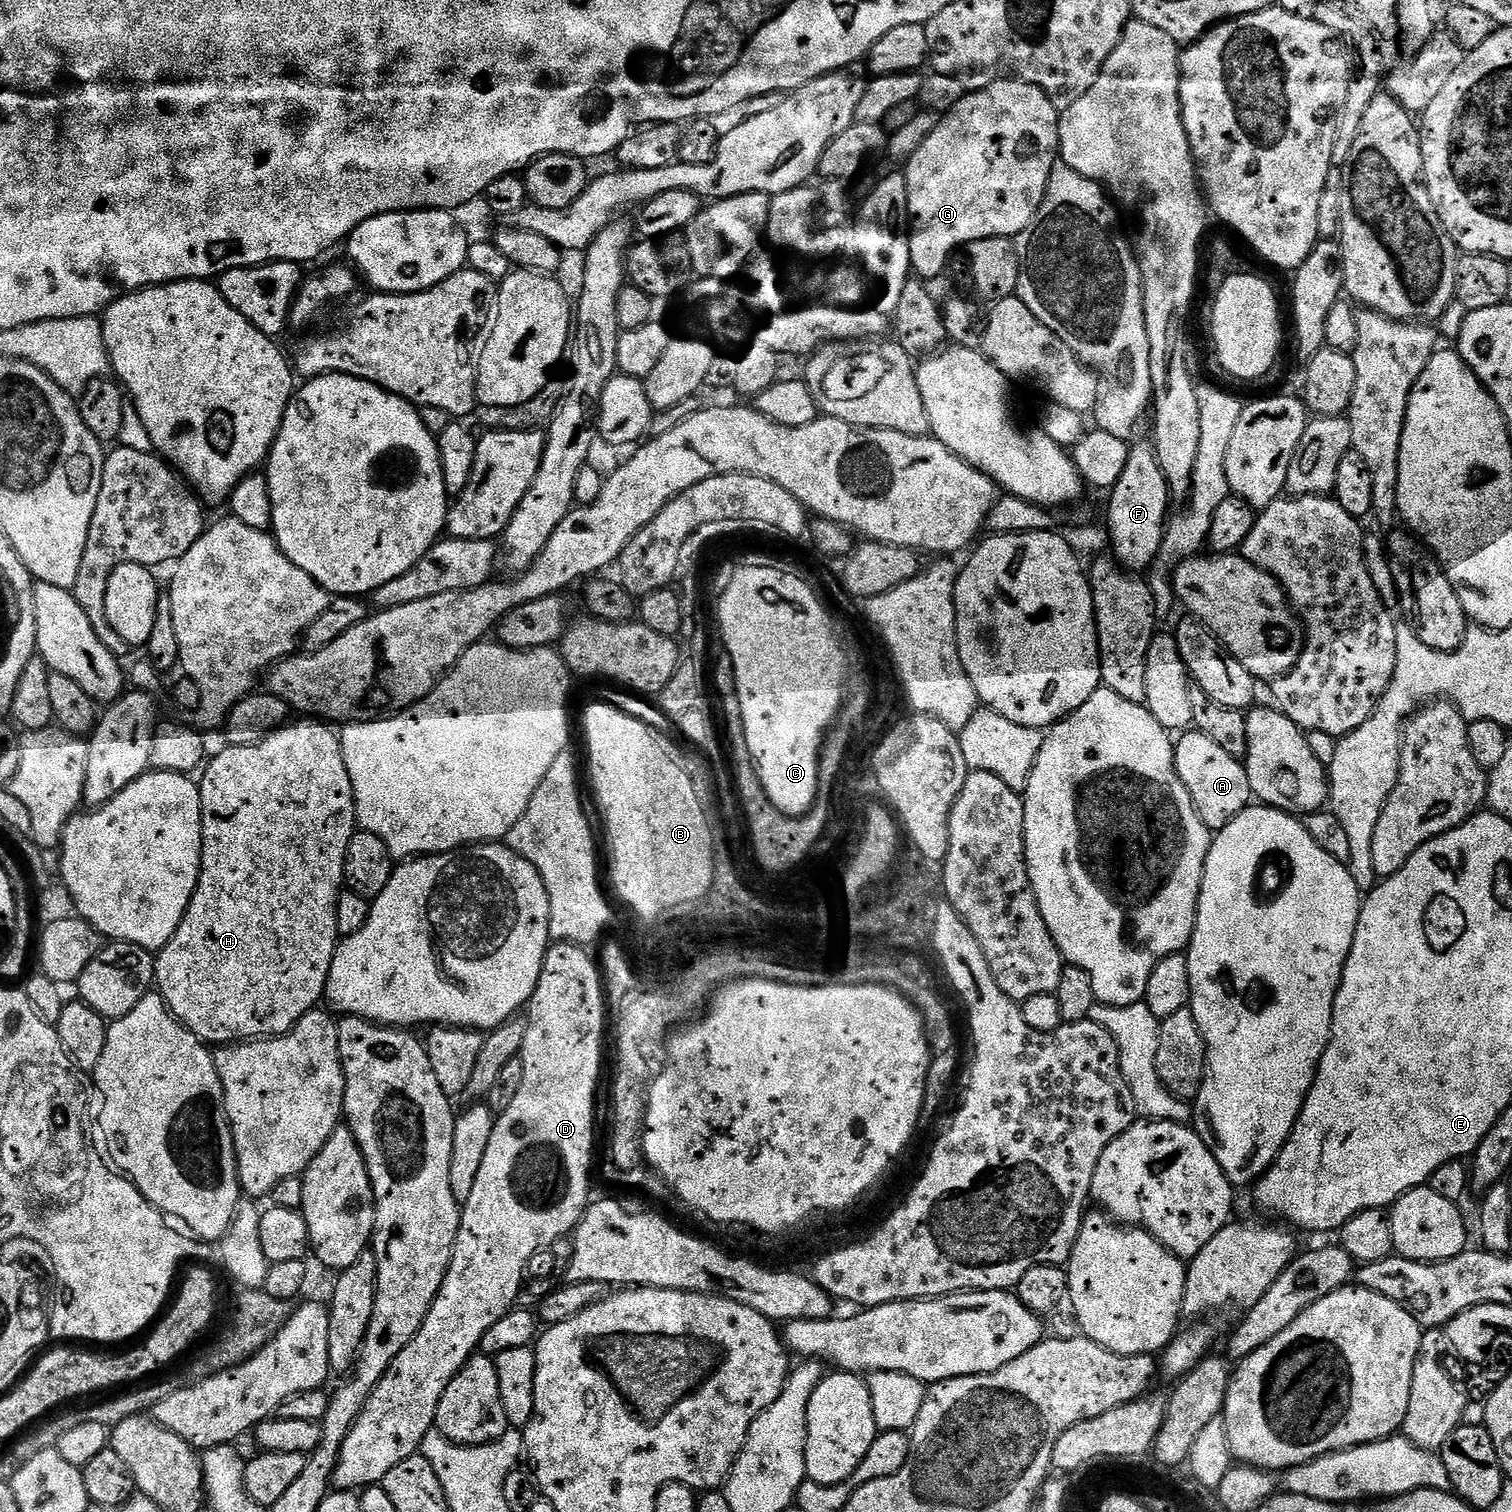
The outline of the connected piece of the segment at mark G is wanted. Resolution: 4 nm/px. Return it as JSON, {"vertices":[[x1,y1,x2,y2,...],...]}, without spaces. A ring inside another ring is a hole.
{"vertices":[[999,80,985,88,969,91,962,98,962,102,958,102,958,106,954,106,950,111,940,116,938,126,934,126,934,134,930,134,930,138,926,138,926,142,922,142,922,147,914,153,914,158,908,160,902,172,906,178,906,190,908,191,910,258,912,259,913,273,919,279,926,282,935,276,945,275,947,268,944,267,947,266,948,259,951,258,955,248,963,249,982,238,994,238,995,236,1015,238,1030,227,1044,201,1046,182,1050,182,1050,170,1054,170,1060,156,1059,122,1061,113,1061,109,1056,108,1052,99,1038,86,1027,84,1021,80]]}

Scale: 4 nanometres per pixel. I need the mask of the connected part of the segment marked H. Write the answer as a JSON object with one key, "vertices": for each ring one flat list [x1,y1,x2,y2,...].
{"vertices":[[300,718,295,722,289,722,282,728,271,732,269,736,264,737,258,744,250,746,224,746,224,749,217,754,216,757,207,761,206,767,203,769,204,777,199,777,200,785,200,801,202,802,202,854,200,855,200,881,192,895,190,906,186,910,186,914,182,918,182,922,178,926,178,930,174,934,174,938,170,938,170,942,166,942,164,948,159,949,156,956,156,978,155,987,158,989,160,997,168,1003,168,1008,174,1013,176,1019,180,1020,189,1028,199,1040,204,1041,209,1046,223,1046,225,1044,235,1044,245,1040,259,1040,270,1036,284,1036,293,1026,298,1023,307,1012,313,1011,317,1007,319,1000,325,999,324,987,328,981,330,974,330,966,332,960,336,956,336,945,340,931,336,925,336,907,338,906,338,898,344,888,344,863,346,862,346,850,350,846,350,838,358,831,356,822,356,803,354,802,354,786,350,782,350,774,346,770,346,762,342,758,342,746,340,745,340,733,331,723,321,722,316,718]]}

